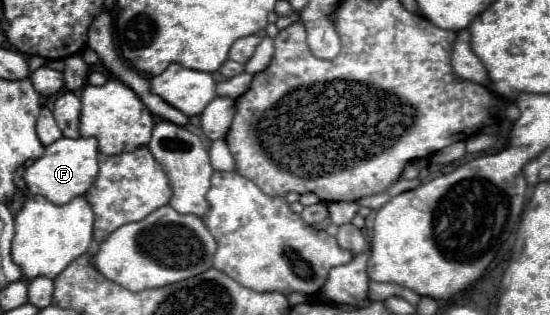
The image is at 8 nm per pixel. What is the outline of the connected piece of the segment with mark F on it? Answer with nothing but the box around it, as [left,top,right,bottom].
[24,138,98,206]

